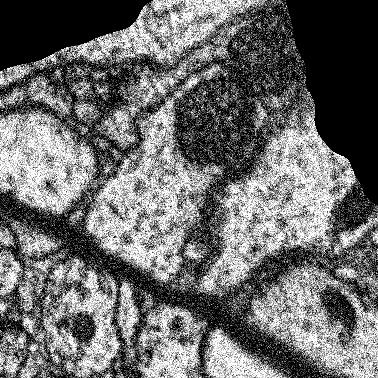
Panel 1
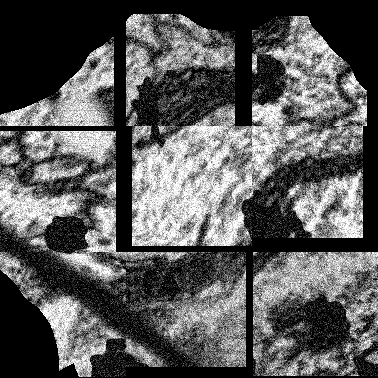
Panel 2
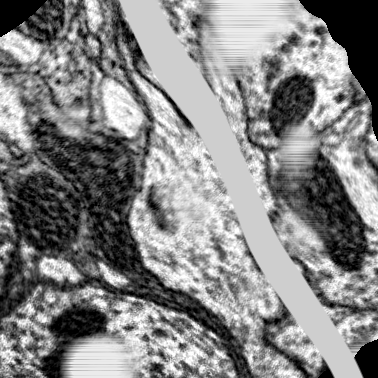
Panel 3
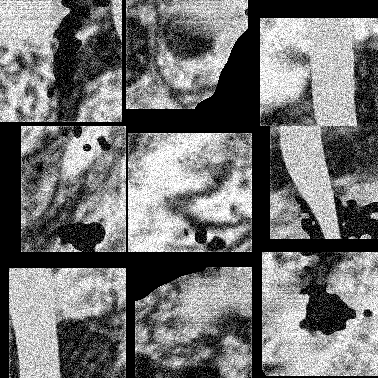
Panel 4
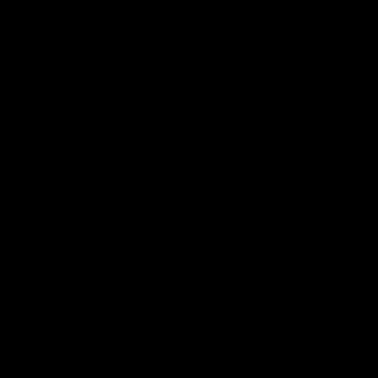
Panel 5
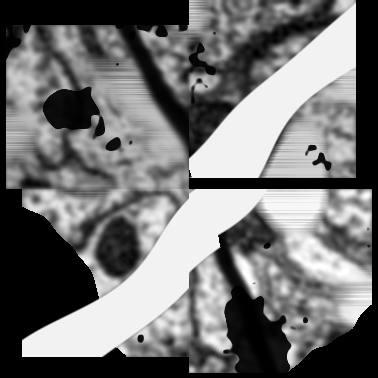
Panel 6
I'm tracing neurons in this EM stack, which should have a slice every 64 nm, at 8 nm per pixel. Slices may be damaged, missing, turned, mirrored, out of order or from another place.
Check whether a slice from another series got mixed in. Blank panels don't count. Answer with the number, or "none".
1

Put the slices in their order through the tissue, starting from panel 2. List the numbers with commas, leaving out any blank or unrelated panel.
2, 4, 3, 6

